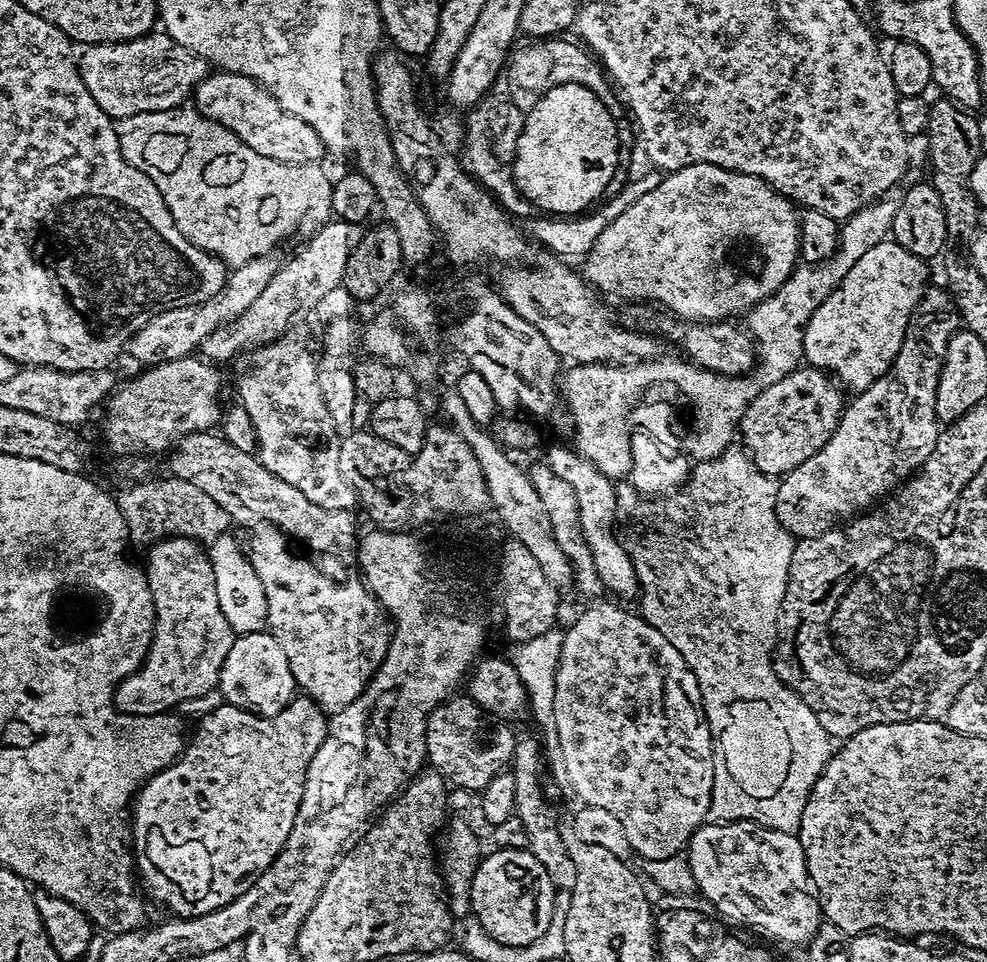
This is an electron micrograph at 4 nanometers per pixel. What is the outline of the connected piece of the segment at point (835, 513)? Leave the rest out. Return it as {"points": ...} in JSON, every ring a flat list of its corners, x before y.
{"points":[[929,287,912,311,902,346,886,374,878,378,865,392,857,392,847,401,832,437,802,466,779,481,776,520,792,538,809,540,837,527,841,522,871,509,881,498,887,497,897,486,909,479,930,458,934,442,940,437,941,425,936,419,936,391,946,346,952,333,961,327,960,315,952,296,943,287]]}

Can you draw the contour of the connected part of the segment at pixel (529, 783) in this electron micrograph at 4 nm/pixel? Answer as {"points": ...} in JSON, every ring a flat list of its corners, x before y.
{"points":[[517,739,516,754,512,757,510,771,514,778,516,787,516,817,522,822,522,826,528,835,528,851,546,866,546,872,554,882,558,890,571,890,576,881,576,867,574,858,566,850,562,839,562,831,556,825,556,816,552,813,552,808,548,805,548,800,544,797,544,788,540,785,540,752,542,748,532,740]]}

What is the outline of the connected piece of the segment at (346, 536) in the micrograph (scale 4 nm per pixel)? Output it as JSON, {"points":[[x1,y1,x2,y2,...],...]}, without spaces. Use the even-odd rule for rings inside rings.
{"points":[[215,431,191,432,189,436,183,436,180,443,167,453,166,459,173,477,192,482,205,494,210,494,214,502,226,510,233,525,270,522,286,537,293,541,301,540,308,544,310,551,321,552,324,556,340,556,343,552,351,553,357,547,358,531,351,511,314,506,302,490,294,490,290,482,282,482,278,474,270,474,270,470,266,470,253,453,230,446,230,442]]}

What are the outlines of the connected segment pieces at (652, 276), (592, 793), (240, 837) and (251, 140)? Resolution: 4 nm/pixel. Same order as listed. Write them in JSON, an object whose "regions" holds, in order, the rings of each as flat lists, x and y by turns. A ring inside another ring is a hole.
{"regions":[[[691,164,677,172,667,173,650,194,642,194,634,206,626,206,614,222,610,222,598,234,594,246,588,255,583,257,582,275,593,288,601,293,617,292,624,302,651,302,663,306,673,316,693,322,720,322,731,312,743,313,745,310,773,296,786,282,786,278,798,263,800,251,800,222,797,213,792,213,793,205,787,196,780,195,771,184,756,176,747,176,741,172,731,172,713,164],[680,192,712,192,712,196,720,196,720,192,736,192,736,200,756,200,748,212,736,212,736,220,724,220,728,228,716,228,716,204,712,204,712,212,708,212,708,232,704,232,704,248,696,244,692,252,684,252,684,240,692,236,692,240,700,240,700,208,696,208,696,216,688,216,684,220,684,204,680,204],[684,224,692,224,692,232,684,228]],[[592,602,588,609,577,618,565,631,565,641,562,642,561,660,557,666,557,680,554,682,554,723,557,727,558,742,560,748,558,758,564,763,564,772,568,775,568,780,572,783,572,788,576,791,576,796,580,802,589,804,590,806,602,806,602,810,610,810,610,814,614,814,614,818,618,818,618,822,622,822,622,830,626,830,626,838,630,838,630,846,633,853,637,857,641,856,644,862,649,860,665,860,671,856,679,856,688,847,689,840,692,839,692,833,700,827,701,824,708,820,708,811,710,810,710,798,714,790,714,734,708,725,708,719,704,713,704,703,702,702,702,694,698,686,698,678,694,678,694,674,688,669,688,663,682,658,682,654,678,654,678,650,674,650,674,646,670,646,670,642,666,642,666,638,658,630,654,630,654,626,650,626,645,622,643,615,637,614,635,611,627,612,624,608,619,608,616,604,600,604,604,602]],[[305,694,293,696,291,702,276,716,260,716,240,709,238,705,220,702,217,703,214,710,205,712,203,716,199,717,197,724,200,725,197,726,193,736,191,733,190,739,185,743,184,751,180,753,179,760,175,760,169,768,155,772,145,782,144,787,136,793,134,803,130,808,130,843,134,849,134,863,139,883,149,901,157,900,158,903,165,904,172,911,171,915,176,918,205,916,207,912,216,912,220,908,224,908,242,894,246,894,250,890,250,886,254,886,257,878,276,861,278,854,284,848,286,838,290,838,290,830,294,826,298,806,302,802,306,770,310,766,318,746,322,746,322,742,328,736,328,721,325,711]],[[223,70,213,71,196,88,194,107,206,118,226,126,238,139,246,142,250,150,266,158,274,158,274,162,311,164,323,161,326,145,320,140,314,126,287,112,263,84,249,76]]]}

